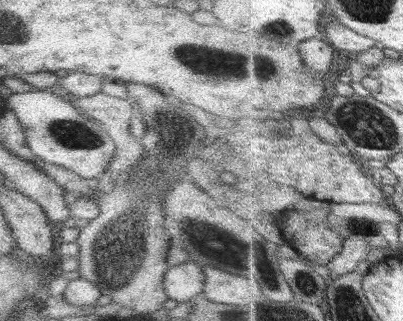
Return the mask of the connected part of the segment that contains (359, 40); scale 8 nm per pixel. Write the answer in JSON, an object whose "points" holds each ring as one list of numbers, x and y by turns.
{"points":[[338,19,331,21,324,28,323,38,327,39,336,49,349,57,355,53,368,51,374,46,378,46,376,40,371,37,356,33,353,29,348,29,342,25]]}

